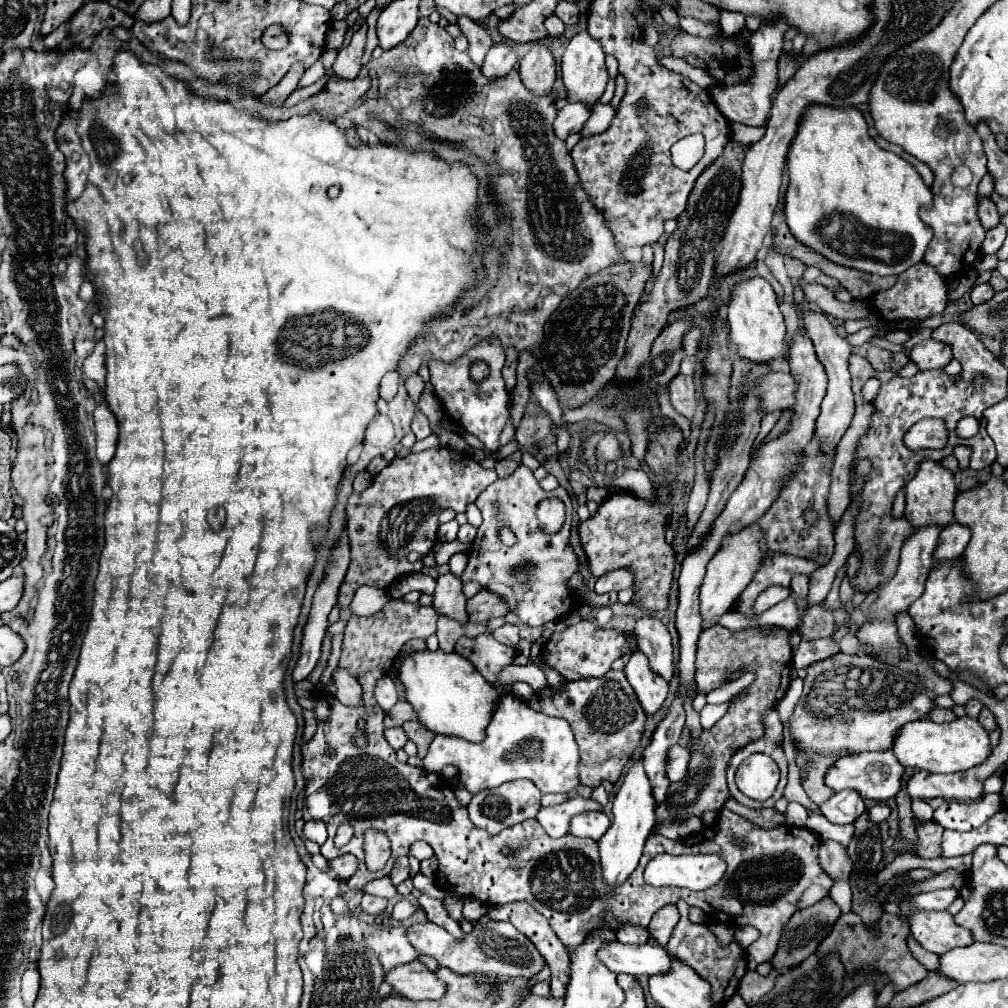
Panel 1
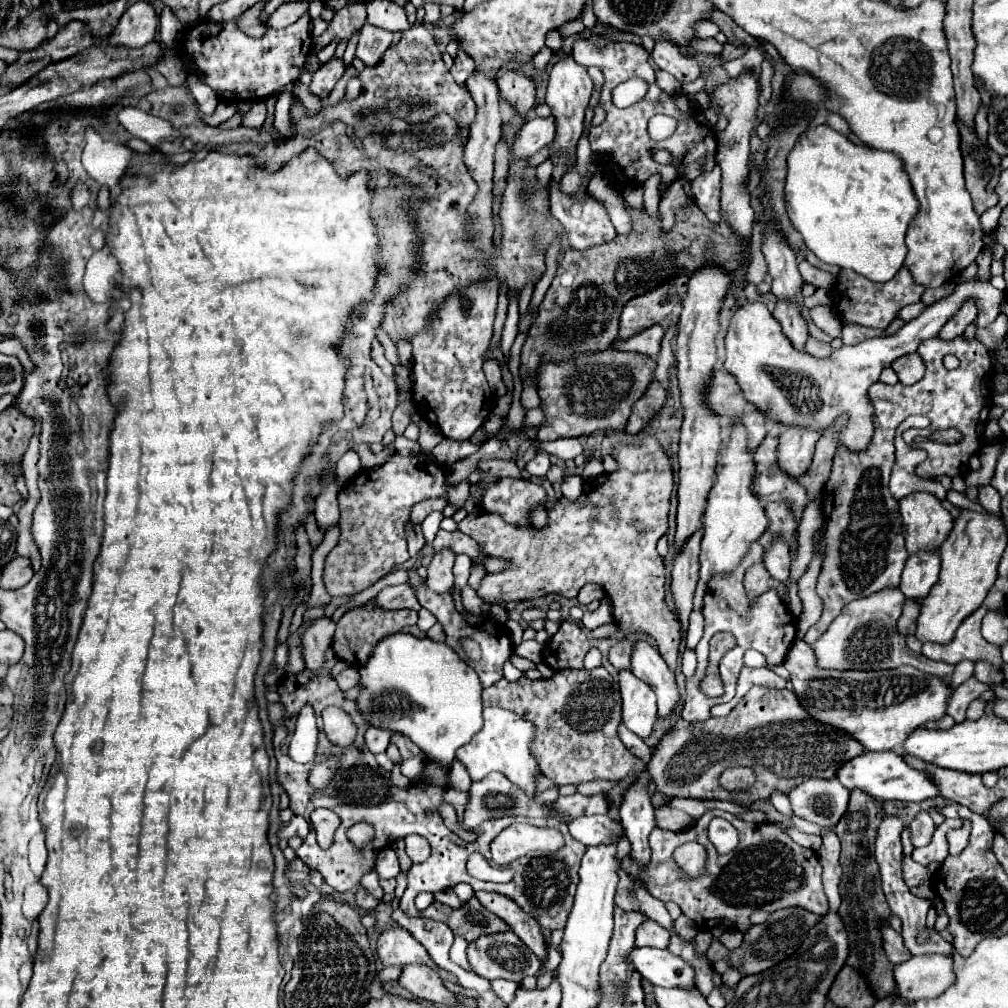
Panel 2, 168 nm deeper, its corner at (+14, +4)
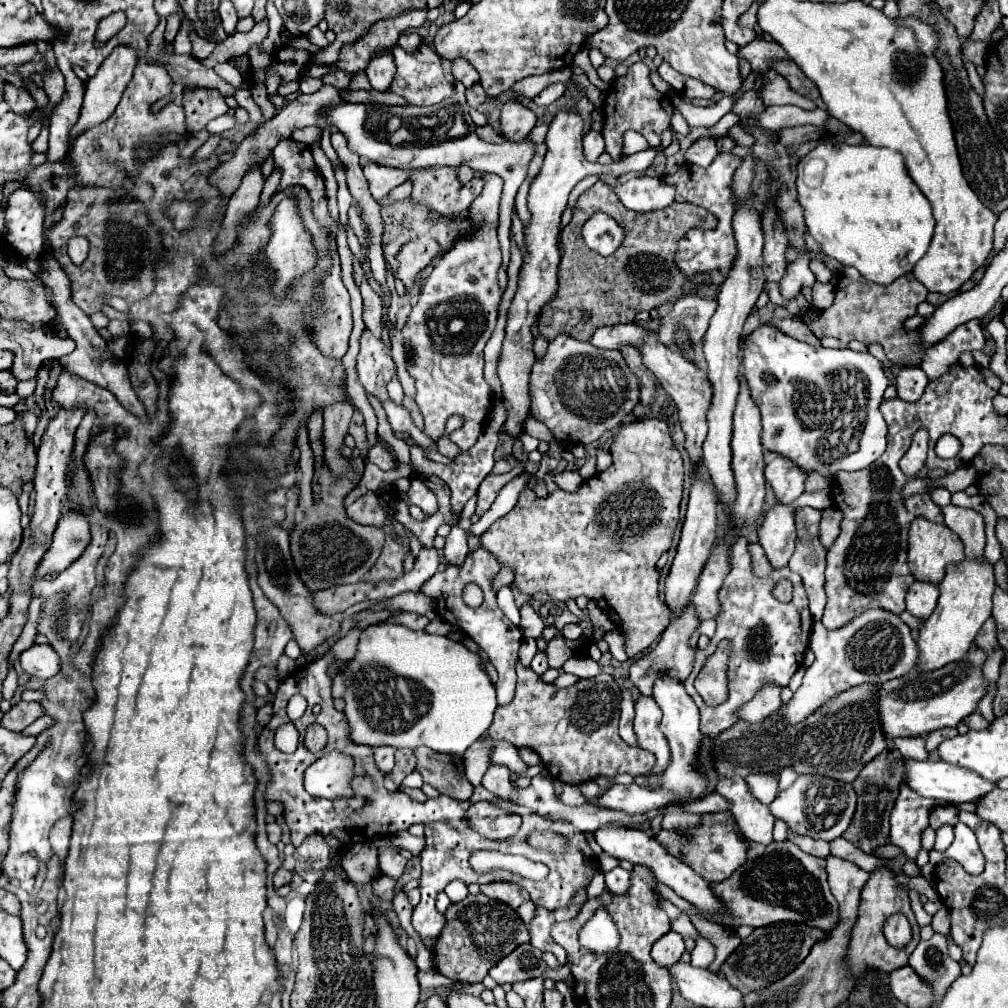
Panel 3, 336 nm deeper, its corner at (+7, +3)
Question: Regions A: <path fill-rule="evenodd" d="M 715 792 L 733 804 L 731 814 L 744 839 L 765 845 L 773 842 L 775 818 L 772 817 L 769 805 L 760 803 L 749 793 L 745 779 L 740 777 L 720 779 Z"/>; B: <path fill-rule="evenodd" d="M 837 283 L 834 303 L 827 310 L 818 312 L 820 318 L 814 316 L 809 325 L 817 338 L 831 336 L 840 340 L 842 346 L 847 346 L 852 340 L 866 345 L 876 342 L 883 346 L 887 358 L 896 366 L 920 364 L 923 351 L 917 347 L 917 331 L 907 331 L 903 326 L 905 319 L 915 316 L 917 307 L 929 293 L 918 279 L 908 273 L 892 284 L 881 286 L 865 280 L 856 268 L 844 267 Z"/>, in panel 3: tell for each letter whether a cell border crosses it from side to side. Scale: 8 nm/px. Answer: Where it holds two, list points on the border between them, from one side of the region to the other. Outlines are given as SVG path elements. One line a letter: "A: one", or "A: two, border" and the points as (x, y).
A: one
B: one

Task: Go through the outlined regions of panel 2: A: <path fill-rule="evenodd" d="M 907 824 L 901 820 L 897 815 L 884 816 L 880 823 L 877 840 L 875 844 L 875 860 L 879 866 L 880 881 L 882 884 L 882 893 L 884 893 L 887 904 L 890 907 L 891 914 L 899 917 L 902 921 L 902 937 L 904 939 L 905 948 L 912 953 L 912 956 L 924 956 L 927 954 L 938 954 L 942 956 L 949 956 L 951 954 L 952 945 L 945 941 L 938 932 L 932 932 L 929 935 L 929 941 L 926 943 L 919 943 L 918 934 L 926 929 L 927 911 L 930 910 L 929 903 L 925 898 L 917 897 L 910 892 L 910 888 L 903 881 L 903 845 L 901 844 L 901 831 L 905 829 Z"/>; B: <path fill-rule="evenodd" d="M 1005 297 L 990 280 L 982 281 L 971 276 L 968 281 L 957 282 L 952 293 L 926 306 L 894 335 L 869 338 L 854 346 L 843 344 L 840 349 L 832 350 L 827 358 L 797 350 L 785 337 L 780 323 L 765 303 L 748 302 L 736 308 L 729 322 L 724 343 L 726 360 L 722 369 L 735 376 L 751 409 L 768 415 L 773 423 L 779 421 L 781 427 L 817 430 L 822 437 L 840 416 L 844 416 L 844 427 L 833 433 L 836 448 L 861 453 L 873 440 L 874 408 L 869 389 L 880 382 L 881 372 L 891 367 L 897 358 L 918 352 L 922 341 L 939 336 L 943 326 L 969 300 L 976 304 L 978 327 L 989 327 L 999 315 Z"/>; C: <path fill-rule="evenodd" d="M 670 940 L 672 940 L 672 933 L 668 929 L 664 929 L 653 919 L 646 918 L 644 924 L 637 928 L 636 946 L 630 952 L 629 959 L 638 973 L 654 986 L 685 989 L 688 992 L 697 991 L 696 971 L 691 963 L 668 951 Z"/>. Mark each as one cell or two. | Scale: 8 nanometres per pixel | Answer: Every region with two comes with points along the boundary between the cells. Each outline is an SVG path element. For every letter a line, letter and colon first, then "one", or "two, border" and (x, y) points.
A: one
B: one
C: two, border (636, 946), (649, 946), (667, 950)

